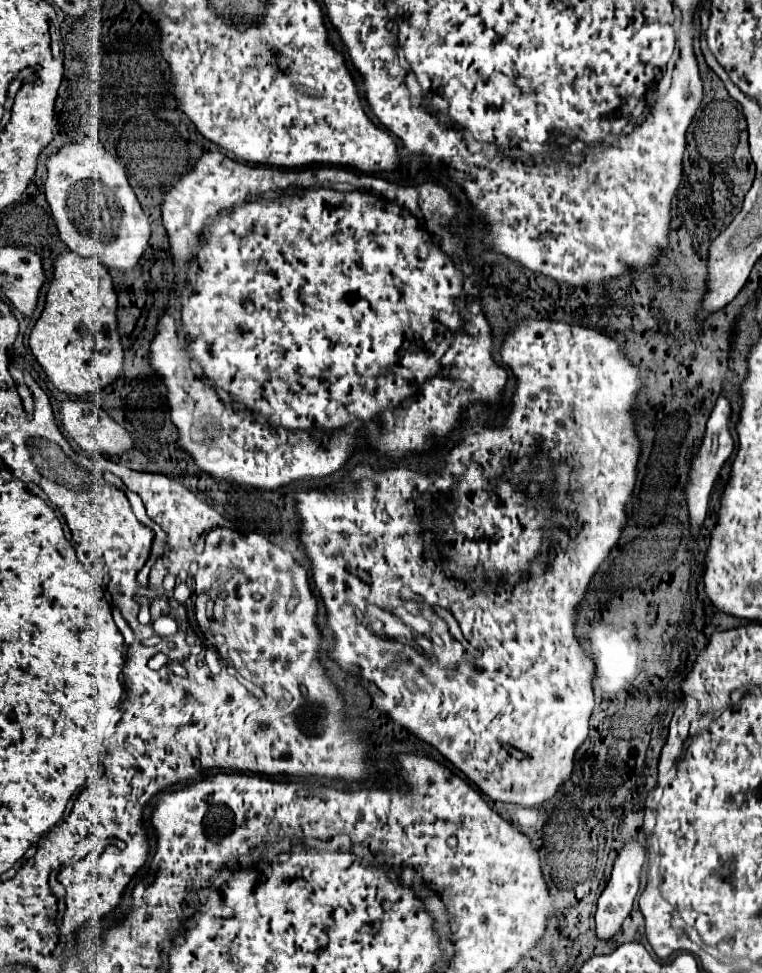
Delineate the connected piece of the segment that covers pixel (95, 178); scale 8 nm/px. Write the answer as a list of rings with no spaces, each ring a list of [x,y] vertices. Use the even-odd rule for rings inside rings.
[[[99,137],[73,139],[71,143],[63,145],[57,153],[53,153],[45,161],[45,167],[47,167],[45,195],[47,195],[47,203],[51,207],[53,219],[57,223],[61,241],[71,251],[83,257],[97,257],[109,269],[119,269],[119,271],[133,269],[149,243],[151,227],[127,181],[127,173],[123,165],[103,147]]]

